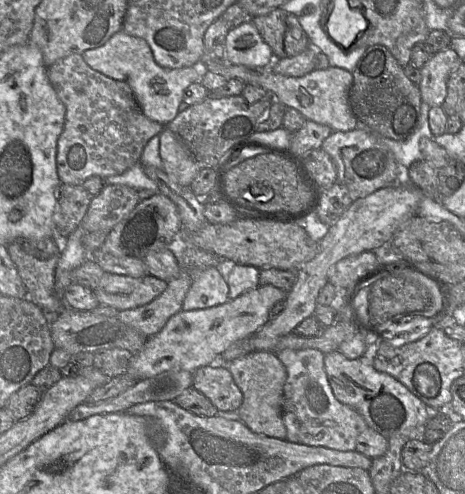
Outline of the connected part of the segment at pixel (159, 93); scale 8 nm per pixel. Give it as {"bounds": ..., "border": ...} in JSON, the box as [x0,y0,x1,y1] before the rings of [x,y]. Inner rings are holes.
{"bounds":[81,29,206,127],"border":[[[123,29],[111,36],[104,45],[86,50],[81,56],[93,70],[128,83],[144,115],[165,127],[179,113],[185,89],[193,83],[200,82],[206,73],[203,63],[175,69],[159,66],[147,42],[127,34]]]}

